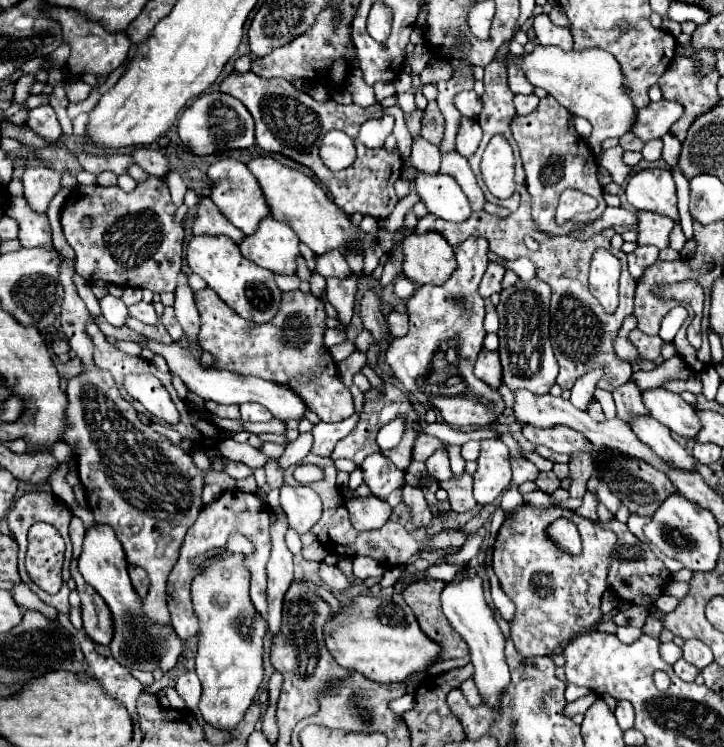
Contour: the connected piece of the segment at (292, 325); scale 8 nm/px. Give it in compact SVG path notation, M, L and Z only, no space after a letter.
M208 287L194 293L194 299L202 323L198 343L204 351L218 359L214 367L224 367L228 371L236 371L238 375L254 375L292 387L292 391L302 397L306 407L312 409L320 421L342 421L354 413L352 395L340 381L336 363L322 343L326 331L326 311L324 303L318 303L314 295L302 295L302 291L284 293L280 311L270 323L264 325L248 323L236 315Z

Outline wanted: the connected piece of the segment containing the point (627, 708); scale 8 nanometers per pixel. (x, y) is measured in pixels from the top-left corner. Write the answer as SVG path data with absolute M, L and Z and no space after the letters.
M622 700L622 703L616 709L616 719L618 719L618 723L620 723L618 725L622 731L626 731L632 727L632 723L634 723L634 709L632 709L630 702Z

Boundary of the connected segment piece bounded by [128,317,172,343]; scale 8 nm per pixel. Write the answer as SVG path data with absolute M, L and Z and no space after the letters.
M128 319L128 325L130 325L130 329L134 329L134 331L138 331L138 333L144 333L146 337L152 337L152 339L156 339L156 341L160 341L160 343L172 343L172 339L170 339L170 335L168 335L168 331L166 331L166 327L164 327L164 323L160 321L160 323L156 323L154 327L150 327L150 325L144 325L144 323L138 323L136 319Z

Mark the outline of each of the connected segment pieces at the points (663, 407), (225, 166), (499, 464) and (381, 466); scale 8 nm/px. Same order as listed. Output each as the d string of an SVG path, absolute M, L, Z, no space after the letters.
M656 387L642 393L642 401L648 407L650 415L666 425L670 431L680 435L686 441L694 441L700 431L700 419L696 411L682 401L680 395L666 391L664 387Z
M222 157L214 165L210 165L210 179L214 183L210 199L218 205L218 209L230 219L232 225L242 229L246 235L254 235L260 221L270 215L270 207L266 203L264 191L260 183L254 179L254 175L248 171L248 167L236 159Z
M500 439L482 441L478 471L474 473L474 499L478 505L496 501L512 481L510 453Z
M370 455L362 463L364 483L370 487L372 495L388 497L394 489L404 485L404 471L392 467L384 455Z

